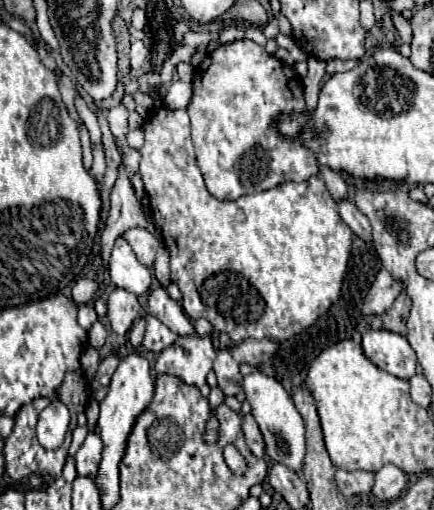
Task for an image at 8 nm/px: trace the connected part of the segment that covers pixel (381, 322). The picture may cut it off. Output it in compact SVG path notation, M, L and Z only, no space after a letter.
M402 291L398 295L398 299L394 301L392 309L386 311L384 315L376 315L370 323L372 329L386 329L392 333L400 333L406 335L406 319L410 313L410 297Z

